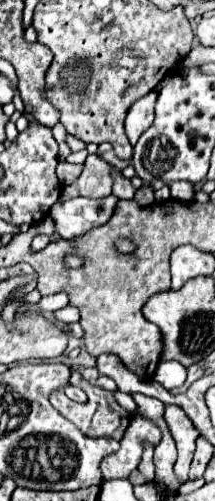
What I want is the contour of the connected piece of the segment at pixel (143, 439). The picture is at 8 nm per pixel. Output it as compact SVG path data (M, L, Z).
M133 416L131 424L121 440L121 448L101 462L103 482L113 478L127 478L131 470L135 470L141 462L145 446L157 446L161 440L161 432L155 424L141 416Z

